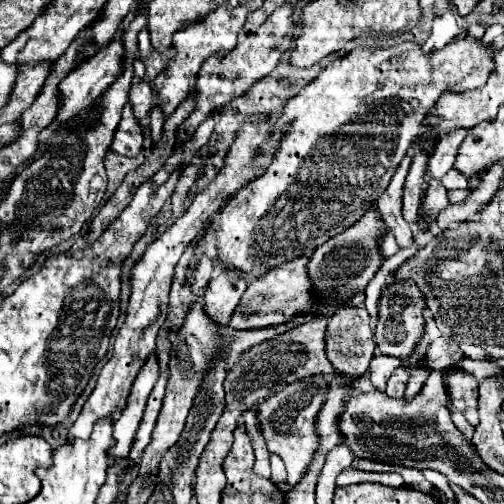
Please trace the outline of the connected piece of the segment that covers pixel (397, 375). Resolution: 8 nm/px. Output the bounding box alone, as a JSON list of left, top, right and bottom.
[387,360,409,398]

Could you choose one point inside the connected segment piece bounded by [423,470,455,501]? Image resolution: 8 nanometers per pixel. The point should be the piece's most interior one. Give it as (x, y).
(438, 480)

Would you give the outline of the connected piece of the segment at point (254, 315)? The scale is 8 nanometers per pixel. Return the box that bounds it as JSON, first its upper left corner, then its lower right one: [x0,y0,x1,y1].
[229,256,317,330]

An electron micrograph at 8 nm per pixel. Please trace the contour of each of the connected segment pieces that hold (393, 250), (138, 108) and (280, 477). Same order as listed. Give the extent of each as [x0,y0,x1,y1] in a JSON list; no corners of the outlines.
[[381,232,401,258],[129,58,153,120],[271,454,285,484]]

